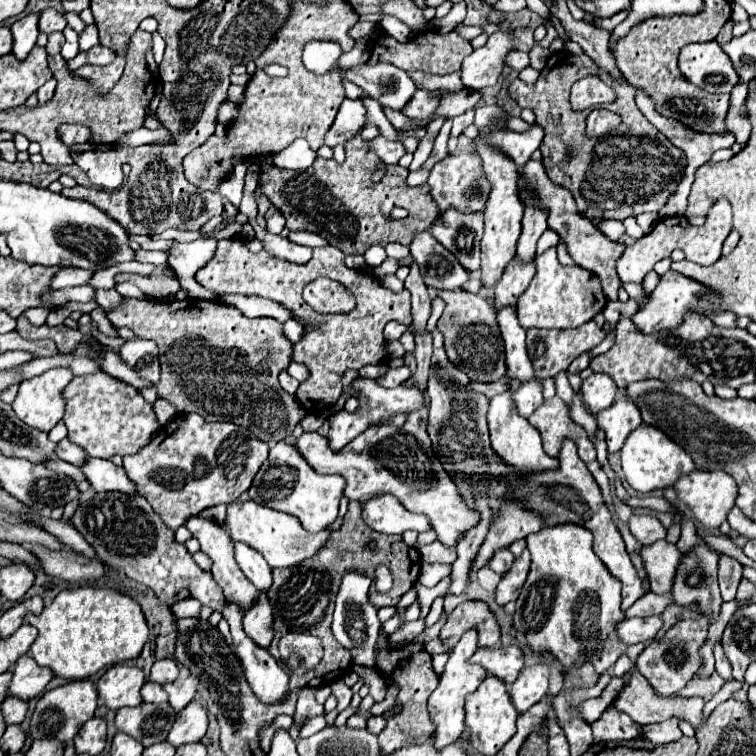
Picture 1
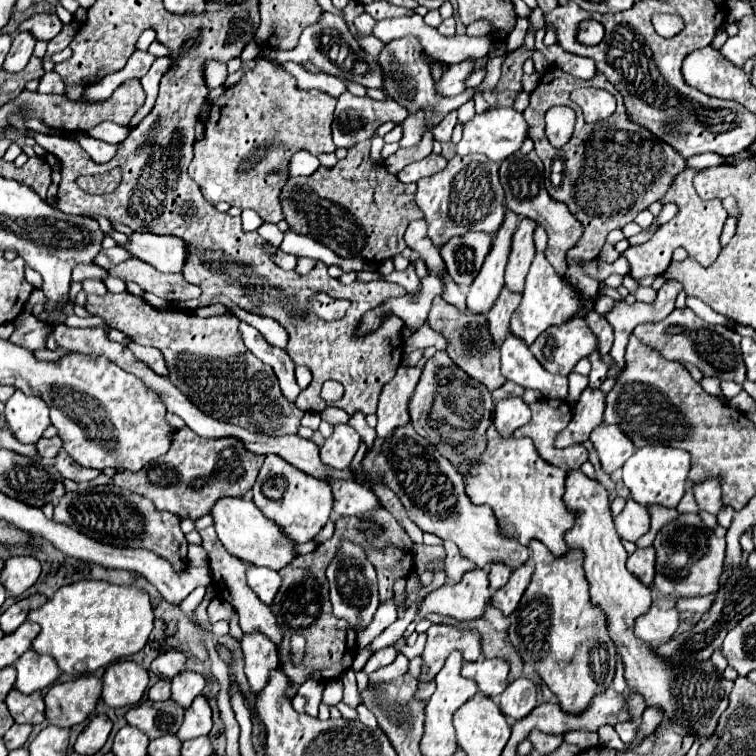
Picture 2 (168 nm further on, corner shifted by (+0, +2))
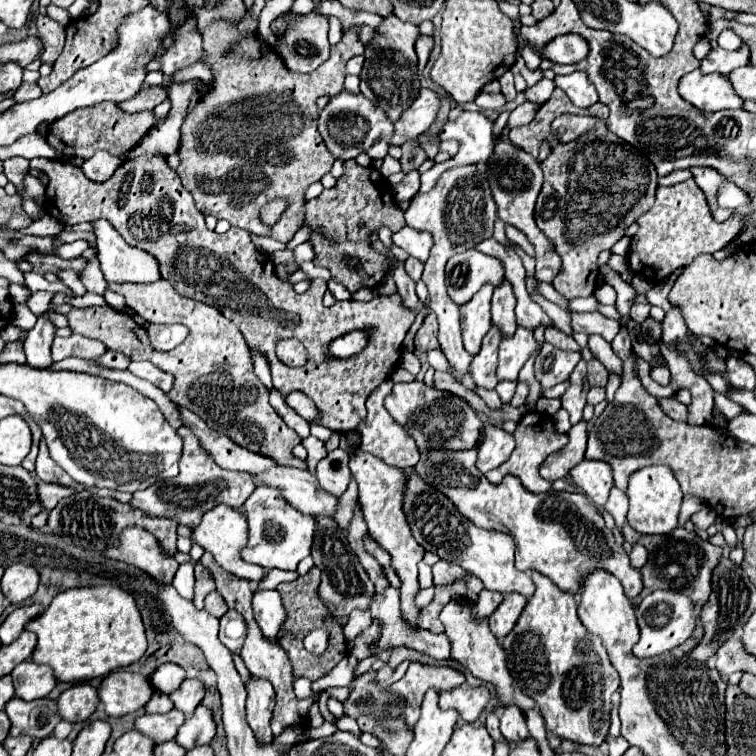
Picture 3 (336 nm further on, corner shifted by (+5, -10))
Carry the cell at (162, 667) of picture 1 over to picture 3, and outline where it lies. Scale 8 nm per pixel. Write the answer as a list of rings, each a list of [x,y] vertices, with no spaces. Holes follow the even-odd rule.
[[[166,662],[162,666],[156,668],[156,672],[152,674],[152,686],[158,690],[158,692],[164,692],[164,694],[170,694],[176,690],[178,684],[182,684],[186,678],[186,672],[182,666],[178,664],[172,664],[172,662]]]

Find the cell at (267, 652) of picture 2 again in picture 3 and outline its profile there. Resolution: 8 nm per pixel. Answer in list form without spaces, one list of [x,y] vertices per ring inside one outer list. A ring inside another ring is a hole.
[[[250,676],[246,682],[248,700],[246,700],[246,720],[254,730],[260,744],[268,744],[274,740],[270,730],[270,718],[274,710],[274,688],[268,680],[256,680]]]

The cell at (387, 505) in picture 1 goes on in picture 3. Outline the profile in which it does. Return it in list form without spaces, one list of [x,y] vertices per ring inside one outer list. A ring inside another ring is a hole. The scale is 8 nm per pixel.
[[[274,468],[254,478],[256,486],[268,484],[282,490],[286,502],[310,516],[332,516],[338,510],[338,496],[324,492],[310,470],[298,468]]]

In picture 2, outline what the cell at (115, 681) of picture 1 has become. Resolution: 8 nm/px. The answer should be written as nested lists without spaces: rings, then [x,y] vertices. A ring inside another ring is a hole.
[[[119,660],[105,668],[101,698],[111,708],[135,706],[143,698],[147,686],[149,674],[145,668],[131,660]]]

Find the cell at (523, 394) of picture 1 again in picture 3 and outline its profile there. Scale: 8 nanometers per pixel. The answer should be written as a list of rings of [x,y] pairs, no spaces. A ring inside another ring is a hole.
[[[484,424],[484,434],[478,444],[478,462],[476,466],[486,474],[488,470],[500,466],[508,460],[514,450],[514,436],[506,432],[502,426]]]

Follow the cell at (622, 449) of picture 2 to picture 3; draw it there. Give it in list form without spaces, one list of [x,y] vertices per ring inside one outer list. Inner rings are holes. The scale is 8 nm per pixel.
[[[584,458],[576,468],[570,470],[574,484],[578,484],[586,494],[592,496],[596,506],[604,506],[610,490],[614,486],[612,466],[604,464],[604,460],[588,460]]]

